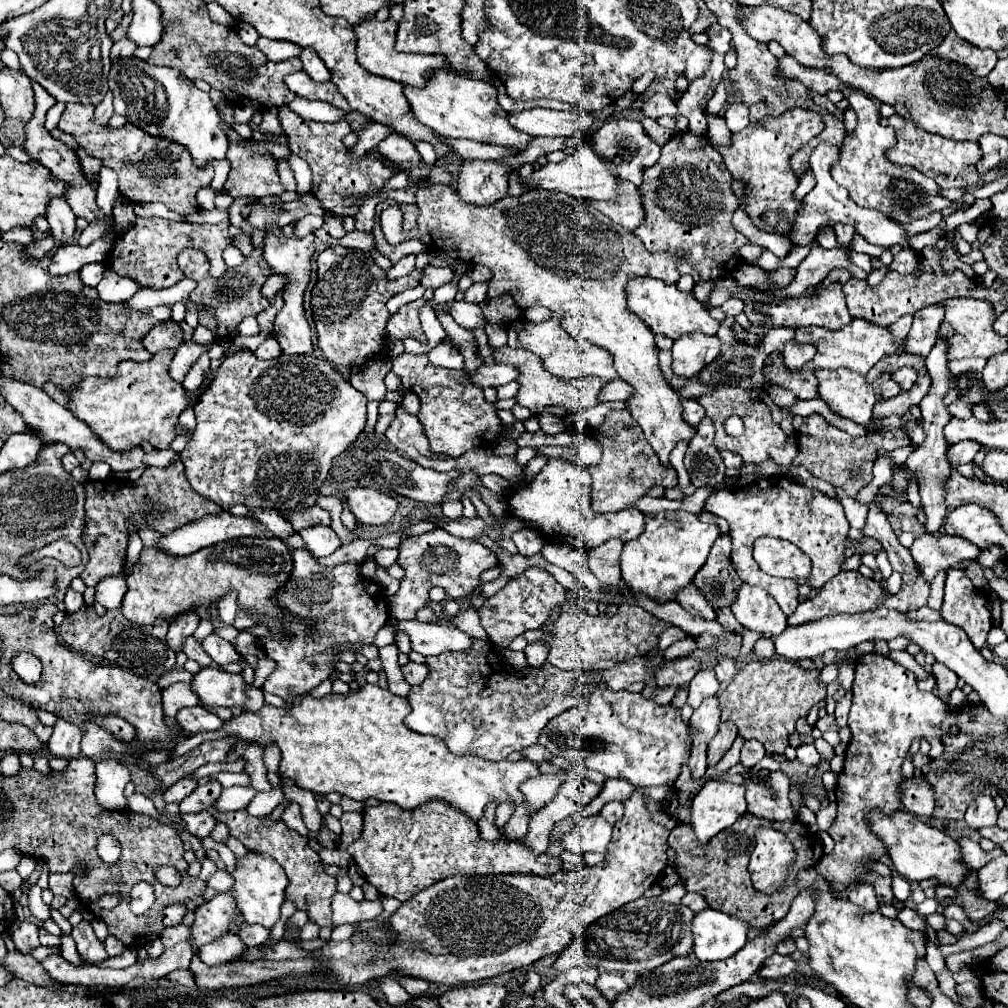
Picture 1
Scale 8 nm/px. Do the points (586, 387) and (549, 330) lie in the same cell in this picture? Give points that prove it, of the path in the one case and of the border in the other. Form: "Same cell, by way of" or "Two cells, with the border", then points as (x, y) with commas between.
Two cells, with the border (508, 345), (511, 348), (528, 350), (536, 354), (543, 361), (546, 369), (559, 378), (574, 380), (587, 376), (596, 376), (606, 382)

